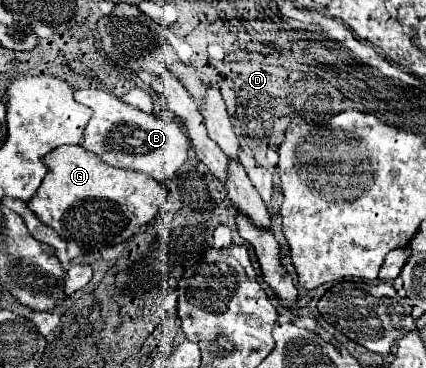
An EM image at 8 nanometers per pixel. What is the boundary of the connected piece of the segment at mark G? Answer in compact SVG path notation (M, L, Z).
M60 146L56 148L56 152L50 152L44 160L48 164L48 176L42 180L38 192L28 202L28 208L40 218L40 222L54 228L64 240L76 240L80 248L100 252L102 248L126 242L136 228L148 224L160 210L164 210L166 188L158 180L136 170L114 168L82 146Z

